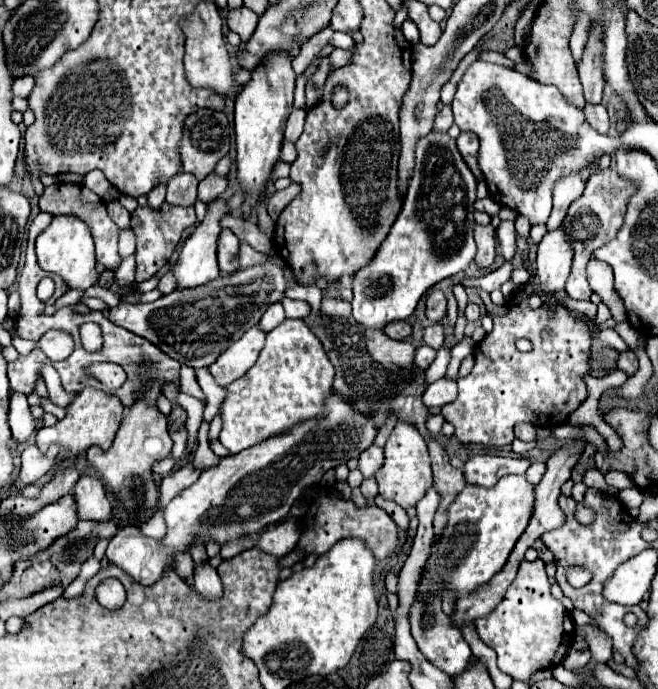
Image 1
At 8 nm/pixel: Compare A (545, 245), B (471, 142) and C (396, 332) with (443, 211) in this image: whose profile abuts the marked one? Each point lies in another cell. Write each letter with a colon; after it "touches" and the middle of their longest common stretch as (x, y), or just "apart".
A: apart
B: touches (464, 162)
C: touches (393, 322)

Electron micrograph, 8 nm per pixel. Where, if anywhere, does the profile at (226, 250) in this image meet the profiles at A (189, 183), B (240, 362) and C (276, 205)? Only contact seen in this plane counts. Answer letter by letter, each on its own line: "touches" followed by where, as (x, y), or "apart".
A: apart
B: apart
C: apart

